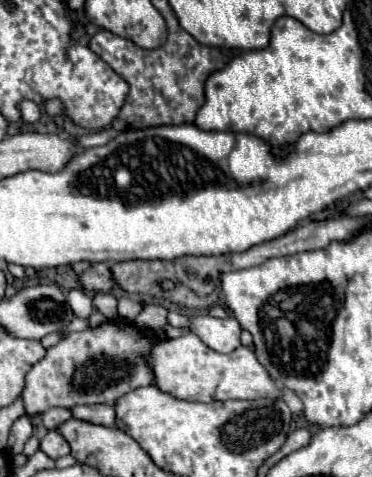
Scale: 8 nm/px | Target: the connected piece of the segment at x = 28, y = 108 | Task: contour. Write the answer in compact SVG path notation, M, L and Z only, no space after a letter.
M29 99L21 101L17 107L19 107L19 111L21 111L21 119L23 119L25 123L35 123L35 121L41 117L39 105L33 103L33 101L29 101Z

